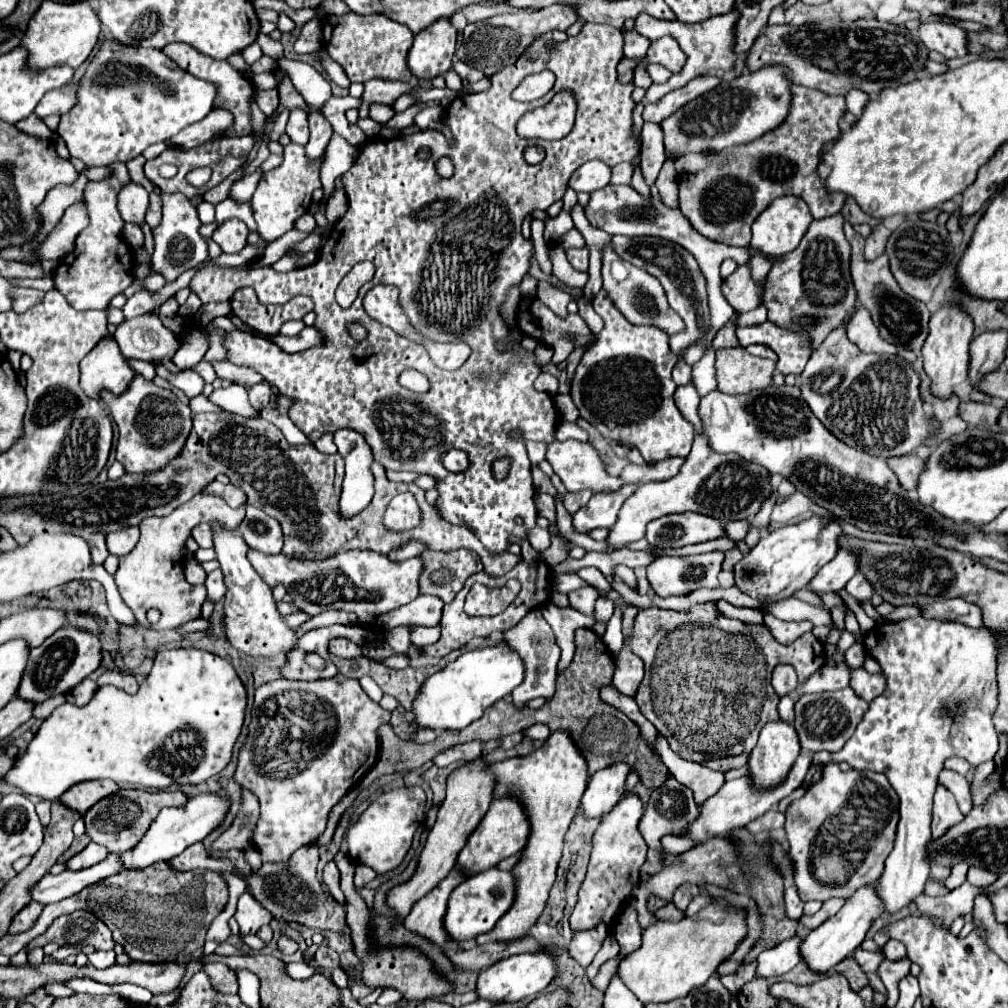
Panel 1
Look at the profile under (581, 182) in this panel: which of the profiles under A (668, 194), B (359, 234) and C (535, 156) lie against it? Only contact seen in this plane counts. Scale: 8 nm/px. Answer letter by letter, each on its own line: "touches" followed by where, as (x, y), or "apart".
A: apart
B: touches (585, 163)
C: apart

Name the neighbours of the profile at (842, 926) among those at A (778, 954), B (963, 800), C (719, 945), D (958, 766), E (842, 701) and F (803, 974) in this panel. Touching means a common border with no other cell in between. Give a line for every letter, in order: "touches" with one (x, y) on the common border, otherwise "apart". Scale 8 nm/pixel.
A: touches (800, 948)
B: apart
C: apart
D: apart
E: apart
F: touches (809, 967)

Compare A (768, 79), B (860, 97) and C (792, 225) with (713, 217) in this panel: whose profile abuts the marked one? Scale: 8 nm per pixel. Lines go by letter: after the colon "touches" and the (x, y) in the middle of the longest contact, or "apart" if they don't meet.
A: touches (763, 133)
B: touches (845, 103)
C: touches (772, 202)

